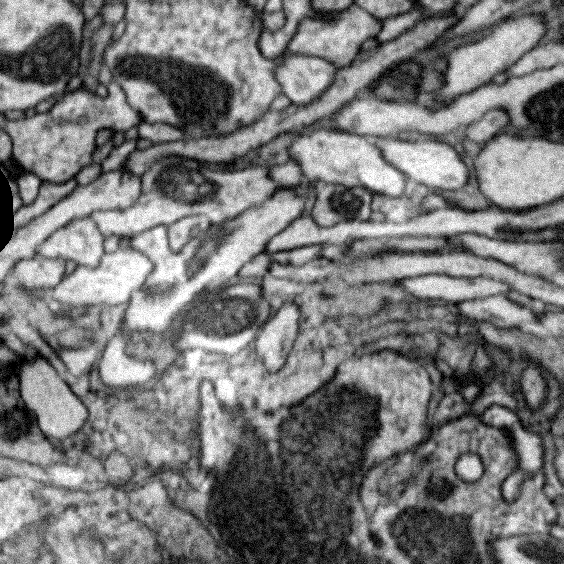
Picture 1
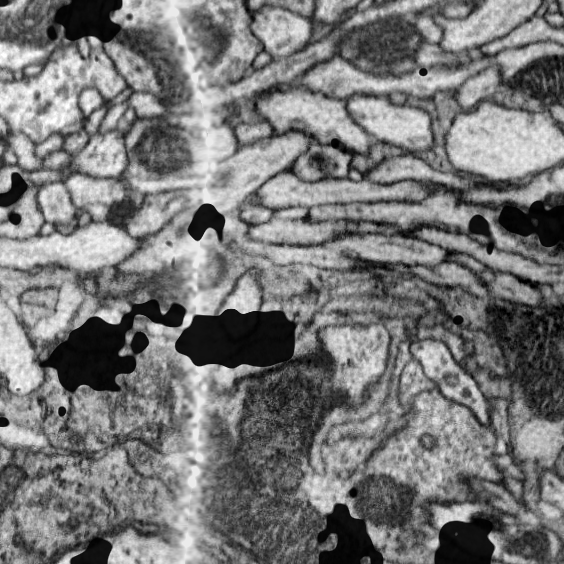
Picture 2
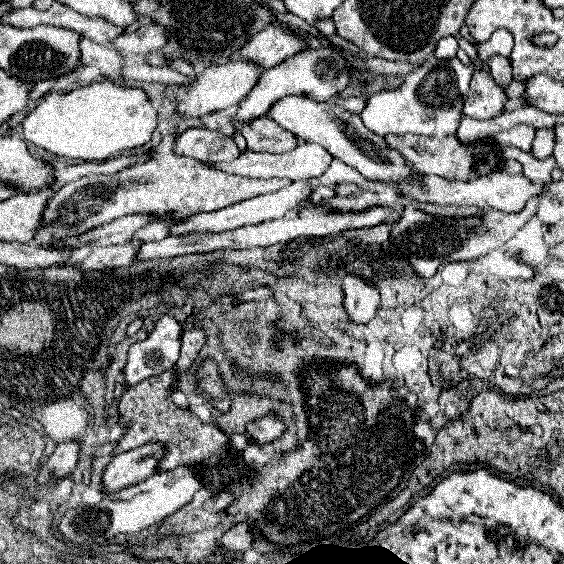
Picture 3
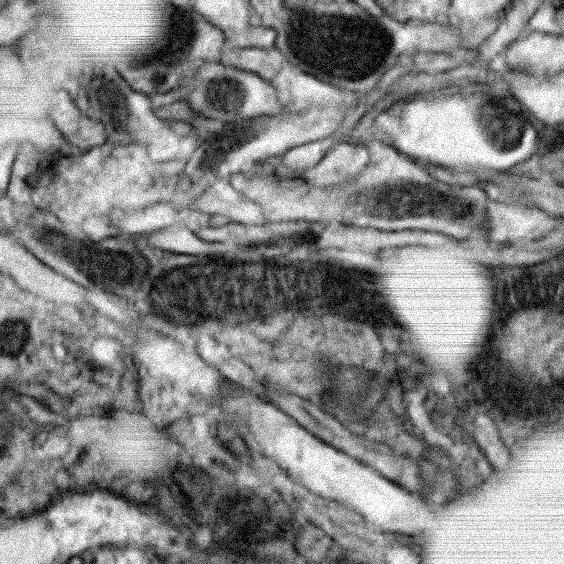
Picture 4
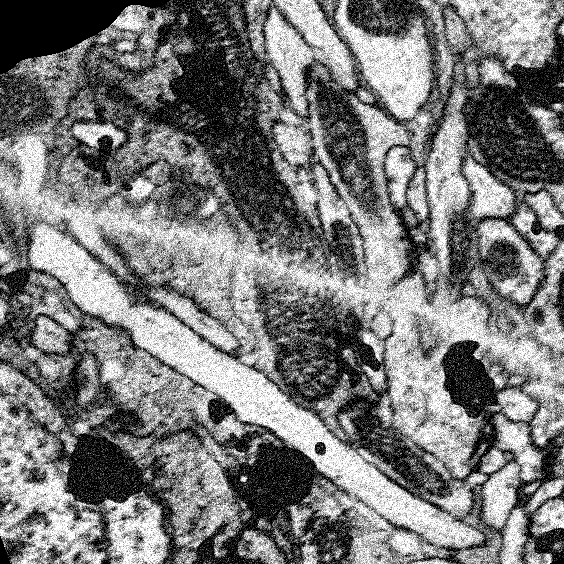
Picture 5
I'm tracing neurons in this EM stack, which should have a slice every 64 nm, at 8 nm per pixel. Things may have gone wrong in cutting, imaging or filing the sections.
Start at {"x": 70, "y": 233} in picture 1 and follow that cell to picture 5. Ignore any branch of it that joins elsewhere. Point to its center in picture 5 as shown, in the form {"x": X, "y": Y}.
{"x": 493, "y": 459}

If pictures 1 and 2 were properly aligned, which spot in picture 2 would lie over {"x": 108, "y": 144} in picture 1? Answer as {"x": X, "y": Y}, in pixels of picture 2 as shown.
{"x": 92, "y": 113}

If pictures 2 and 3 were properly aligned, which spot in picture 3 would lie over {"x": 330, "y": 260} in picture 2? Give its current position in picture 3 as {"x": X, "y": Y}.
{"x": 268, "y": 235}

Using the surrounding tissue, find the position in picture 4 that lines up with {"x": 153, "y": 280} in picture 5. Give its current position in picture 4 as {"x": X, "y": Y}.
{"x": 315, "y": 415}

